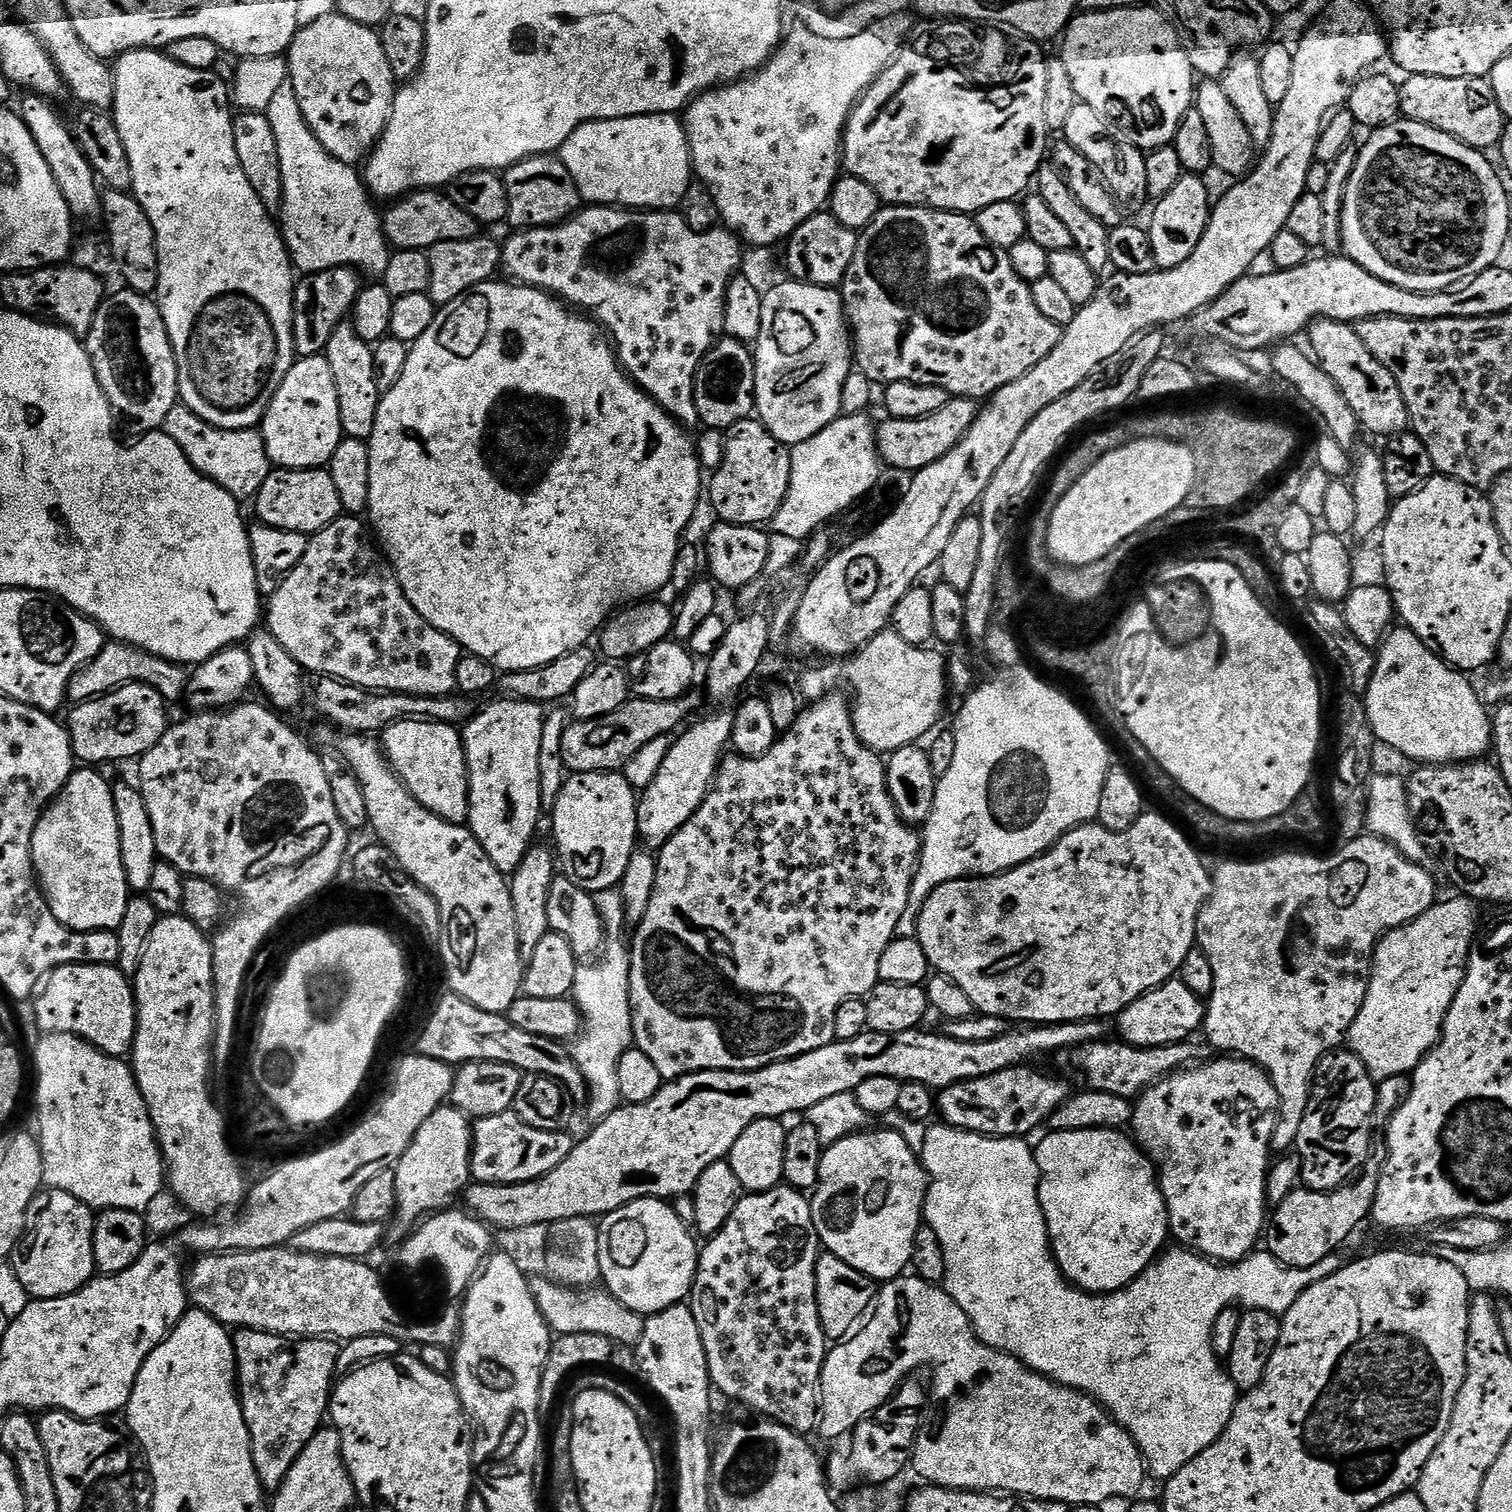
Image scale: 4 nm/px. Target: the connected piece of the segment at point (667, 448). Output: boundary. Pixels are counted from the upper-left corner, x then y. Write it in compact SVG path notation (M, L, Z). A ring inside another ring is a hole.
M493 278L486 281L485 284L474 286L463 292L458 298L451 300L449 304L443 305L437 311L434 322L430 322L426 334L422 334L422 338L415 340L409 347L406 370L402 370L402 378L398 378L398 382L394 382L390 391L381 395L378 418L374 422L374 434L367 440L370 450L370 502L366 516L370 521L370 528L375 539L382 545L383 555L396 571L396 577L406 594L406 598L414 606L414 610L418 610L418 614L422 614L422 618L426 618L426 622L430 622L430 626L434 626L442 634L446 634L451 640L456 641L465 653L490 662L501 673L546 666L546 662L554 662L554 658L562 658L562 654L566 654L570 650L585 647L589 643L588 639L591 636L593 639L603 628L604 621L621 606L655 597L660 594L663 588L667 589L672 582L674 558L685 539L684 531L687 530L688 523L691 522L692 515L695 514L700 500L702 504L700 460L696 457L696 448L692 445L691 438L688 437L691 435L669 412L663 412L638 385L628 379L613 345L607 339L604 341L600 337L599 331L601 332L601 329L587 315L573 310L563 300L553 296L550 292L543 292L540 288L530 288L526 284L515 282L505 282L500 278Z

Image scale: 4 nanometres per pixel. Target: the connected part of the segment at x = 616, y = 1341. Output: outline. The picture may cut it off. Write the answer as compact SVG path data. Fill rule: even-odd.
M551 1279L535 1281L532 1284L532 1295L535 1296L540 1313L548 1327L556 1334L602 1334L611 1340L613 1345L632 1344L639 1345L644 1329L645 1317L639 1312L630 1310L622 1302L618 1302L607 1290L573 1290L563 1284L553 1282Z

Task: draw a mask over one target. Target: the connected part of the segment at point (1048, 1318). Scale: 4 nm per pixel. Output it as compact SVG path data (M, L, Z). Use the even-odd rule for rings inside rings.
M936 1122L931 1125L932 1129L924 1136L924 1156L922 1152L922 1163L924 1171L930 1174L928 1181L929 1196L924 1200L923 1219L927 1227L938 1234L938 1242L942 1242L942 1254L946 1258L946 1274L944 1275L943 1289L948 1293L958 1306L966 1314L971 1322L972 1328L976 1331L976 1337L983 1344L996 1348L999 1352L1008 1352L1011 1356L1017 1356L1028 1368L1032 1368L1041 1376L1055 1380L1057 1384L1065 1384L1068 1388L1075 1388L1078 1392L1084 1392L1093 1400L1107 1408L1117 1422L1123 1426L1134 1438L1134 1442L1144 1455L1146 1468L1160 1479L1160 1482L1167 1482L1171 1476L1178 1474L1182 1466L1186 1466L1202 1450L1206 1450L1226 1430L1230 1422L1232 1412L1236 1408L1238 1389L1231 1376L1228 1375L1221 1357L1217 1356L1212 1349L1212 1331L1214 1322L1218 1322L1218 1314L1222 1310L1239 1305L1241 1309L1266 1310L1283 1314L1290 1310L1297 1296L1301 1296L1307 1288L1314 1286L1319 1280L1326 1279L1331 1272L1343 1268L1346 1260L1340 1254L1327 1256L1321 1264L1315 1264L1309 1268L1286 1268L1282 1262L1273 1259L1272 1253L1267 1250L1253 1251L1250 1258L1236 1261L1235 1264L1225 1264L1215 1260L1209 1260L1198 1252L1191 1250L1176 1250L1180 1252L1165 1251L1163 1255L1152 1261L1147 1270L1138 1278L1134 1278L1122 1290L1117 1292L1106 1292L1093 1294L1083 1292L1082 1289L1070 1283L1061 1274L1059 1266L1052 1259L1052 1245L1048 1243L1048 1227L1044 1211L1040 1205L1040 1171L1036 1165L1036 1153L1033 1145L1027 1139L1015 1136L980 1136L976 1132L964 1132L960 1128L949 1128L943 1122Z

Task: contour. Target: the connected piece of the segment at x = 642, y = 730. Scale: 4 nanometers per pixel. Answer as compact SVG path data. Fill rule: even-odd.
M693 690L687 696L679 696L677 700L632 698L621 708L614 710L614 714L606 714L600 720L573 719L562 734L565 769L572 774L623 770L630 758L634 758L634 754L638 754L642 746L646 746L646 742L671 737L681 727L679 724L700 704L698 692Z

